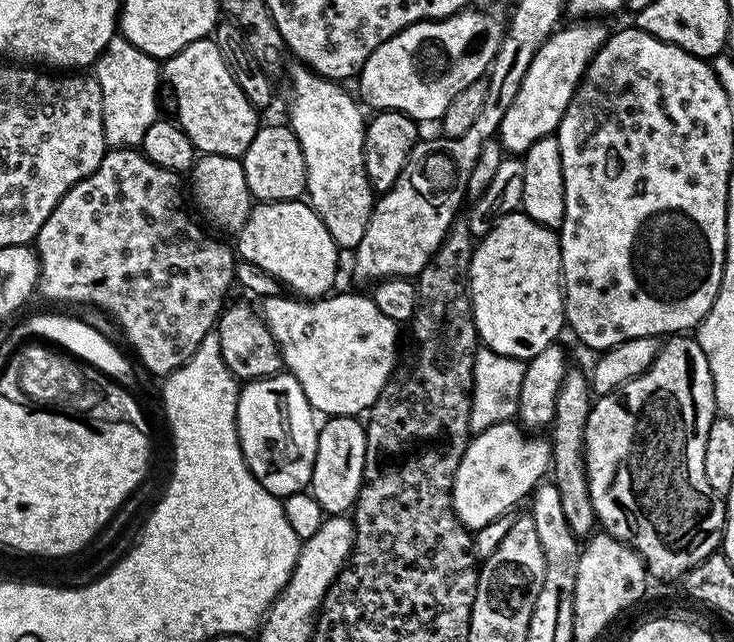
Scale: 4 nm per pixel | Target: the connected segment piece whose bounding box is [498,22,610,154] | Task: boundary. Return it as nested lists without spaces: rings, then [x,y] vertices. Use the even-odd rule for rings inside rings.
[[[572,22],[569,28],[557,27],[538,54],[534,54],[534,62],[530,62],[530,70],[526,70],[526,78],[522,78],[522,86],[518,86],[518,95],[510,102],[510,110],[506,110],[506,118],[500,123],[498,139],[505,153],[523,154],[538,138],[555,133],[576,93],[577,84],[588,71],[589,62],[610,35],[609,29],[600,24],[603,23]]]

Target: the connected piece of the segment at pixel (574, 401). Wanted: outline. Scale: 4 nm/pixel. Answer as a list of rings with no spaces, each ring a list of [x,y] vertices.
[[[569,367],[566,378],[562,382],[562,390],[558,390],[558,402],[554,410],[554,418],[550,425],[552,445],[551,483],[558,490],[558,498],[562,498],[562,511],[566,514],[566,522],[570,530],[578,538],[587,538],[597,531],[598,521],[592,505],[592,495],[588,489],[588,472],[584,469],[584,431],[588,421],[588,411],[592,409],[590,397],[590,380],[576,369]]]

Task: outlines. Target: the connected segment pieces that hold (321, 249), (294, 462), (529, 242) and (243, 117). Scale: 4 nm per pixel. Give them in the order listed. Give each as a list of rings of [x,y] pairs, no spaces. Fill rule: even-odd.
[[[303,199],[257,203],[238,231],[238,237],[240,241],[234,248],[239,259],[262,266],[289,293],[300,298],[323,298],[337,287],[336,263],[341,253],[334,238],[330,238],[330,230],[322,226],[322,218]]]
[[[289,372],[247,381],[241,388],[236,411],[239,444],[247,466],[264,489],[278,497],[305,491],[317,457],[318,422],[298,380]]]
[[[517,210],[506,214],[491,228],[490,231],[473,247],[472,261],[470,262],[470,274],[468,275],[468,290],[472,293],[472,317],[476,323],[476,335],[479,343],[485,348],[494,350],[503,356],[509,356],[515,360],[529,361],[534,358],[534,354],[542,354],[546,346],[557,343],[560,331],[565,331],[566,321],[564,319],[564,290],[562,287],[562,273],[560,270],[560,237],[555,231],[530,218],[524,211]]]
[[[215,39],[190,42],[190,46],[163,61],[162,80],[167,87],[168,84],[172,87],[172,96],[176,99],[174,119],[186,138],[190,138],[197,153],[243,157],[256,133],[258,112],[246,94],[242,94]]]

